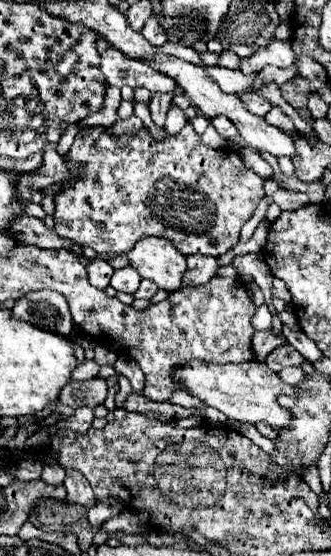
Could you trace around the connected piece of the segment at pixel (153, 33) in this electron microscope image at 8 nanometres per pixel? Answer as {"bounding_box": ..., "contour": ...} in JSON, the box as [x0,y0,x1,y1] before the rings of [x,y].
{"bounding_box":[143,16,167,46],"contour":[[[151,16],[145,26],[143,26],[143,36],[153,44],[153,46],[161,46],[167,42],[167,32],[163,30],[163,26],[155,20],[155,16]]]}

